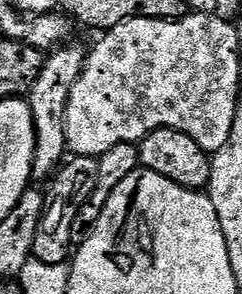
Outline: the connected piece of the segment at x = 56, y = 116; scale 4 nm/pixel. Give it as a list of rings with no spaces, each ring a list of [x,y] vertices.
[[[60,46],[43,61],[43,70],[29,93],[31,113],[35,116],[35,162],[34,179],[43,180],[52,175],[64,163],[68,155],[67,107],[71,91],[83,74],[87,65],[88,49]]]

